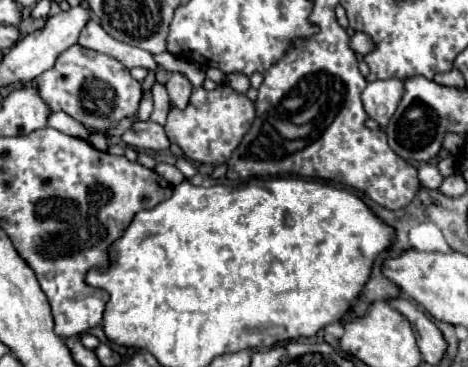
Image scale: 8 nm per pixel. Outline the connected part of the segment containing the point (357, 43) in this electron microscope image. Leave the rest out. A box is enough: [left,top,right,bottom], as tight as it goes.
[351,32,373,56]

